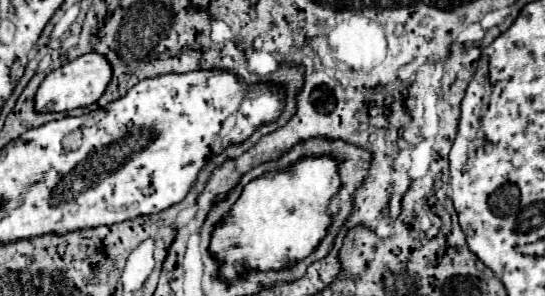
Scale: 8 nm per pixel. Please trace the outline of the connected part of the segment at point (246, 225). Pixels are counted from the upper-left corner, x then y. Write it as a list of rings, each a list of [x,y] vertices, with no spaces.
[[[301,156],[285,170],[265,172],[243,186],[239,200],[213,226],[209,254],[223,266],[227,280],[247,272],[279,272],[313,254],[333,224],[327,212],[331,198],[341,190],[339,164],[343,160],[325,156]]]

